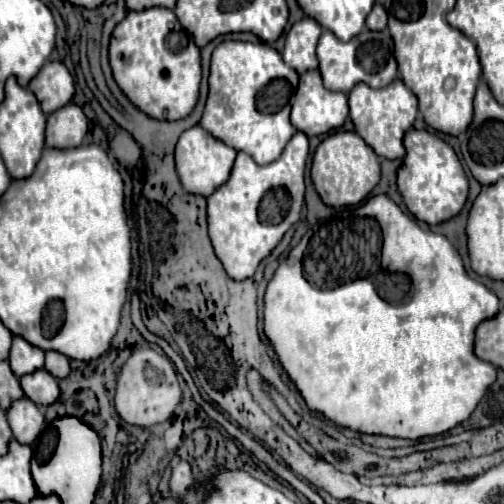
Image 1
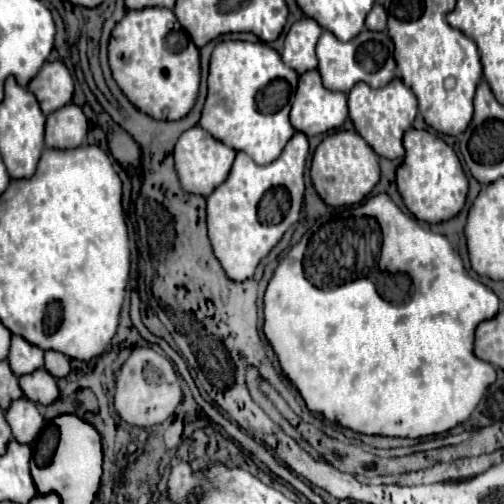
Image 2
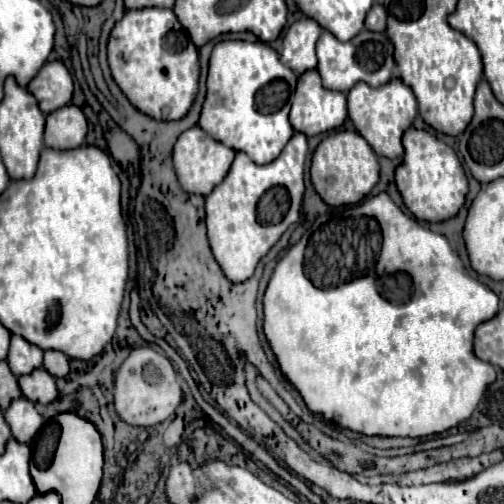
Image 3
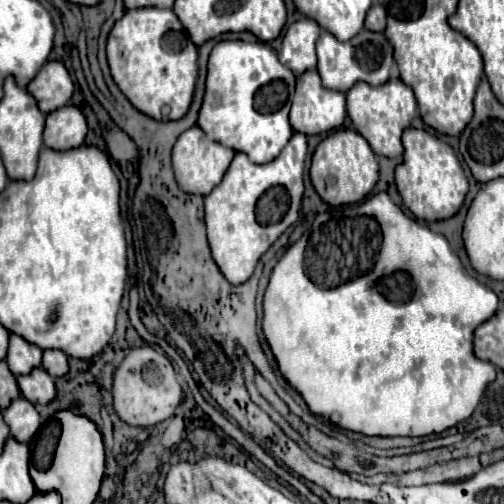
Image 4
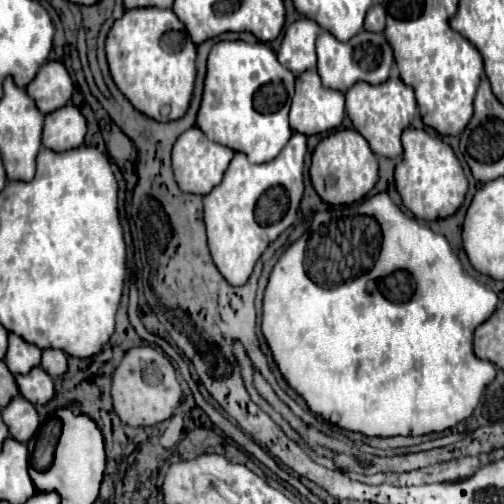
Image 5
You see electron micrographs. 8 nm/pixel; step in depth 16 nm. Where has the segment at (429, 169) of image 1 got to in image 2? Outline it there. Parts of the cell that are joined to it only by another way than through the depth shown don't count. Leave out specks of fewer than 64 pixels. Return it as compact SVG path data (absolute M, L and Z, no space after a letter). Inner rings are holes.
M410 128L404 134L404 148L406 156L396 172L396 184L406 208L418 220L428 224L438 224L454 218L462 210L468 196L468 178L456 152L438 136L416 128Z

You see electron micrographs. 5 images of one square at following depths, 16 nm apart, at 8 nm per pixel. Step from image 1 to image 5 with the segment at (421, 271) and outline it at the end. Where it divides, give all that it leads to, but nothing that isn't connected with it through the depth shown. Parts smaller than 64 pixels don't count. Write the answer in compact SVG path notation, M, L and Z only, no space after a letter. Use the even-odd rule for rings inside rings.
M380 192L362 202L322 212L314 218L312 228L286 248L264 292L262 332L284 380L306 400L314 414L366 436L424 436L444 432L466 420L478 406L484 388L496 378L494 366L472 352L476 326L488 320L496 308L498 296L464 272L442 234L406 216L386 192ZM378 224L384 236L382 248L378 248ZM396 270L406 270L414 278L416 286L408 298L404 292L402 302L396 304L378 292L368 292L370 280Z

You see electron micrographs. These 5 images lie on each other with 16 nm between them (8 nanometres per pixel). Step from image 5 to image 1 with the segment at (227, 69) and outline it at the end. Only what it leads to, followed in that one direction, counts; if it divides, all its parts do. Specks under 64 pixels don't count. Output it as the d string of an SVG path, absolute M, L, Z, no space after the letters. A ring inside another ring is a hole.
M222 42L212 54L210 66L210 94L206 100L206 110L200 126L224 144L250 154L258 164L270 164L280 158L284 146L294 136L294 126L290 124L290 98L296 92L298 72L284 64L278 50L266 42Z

